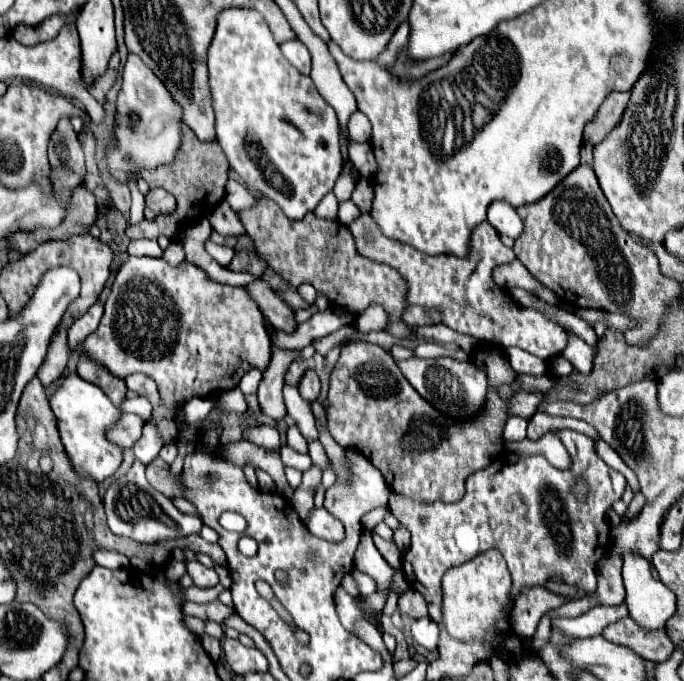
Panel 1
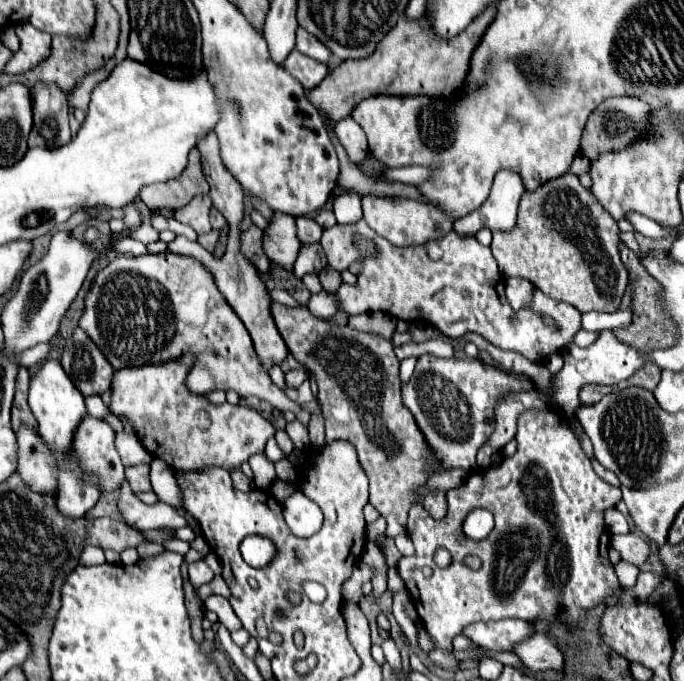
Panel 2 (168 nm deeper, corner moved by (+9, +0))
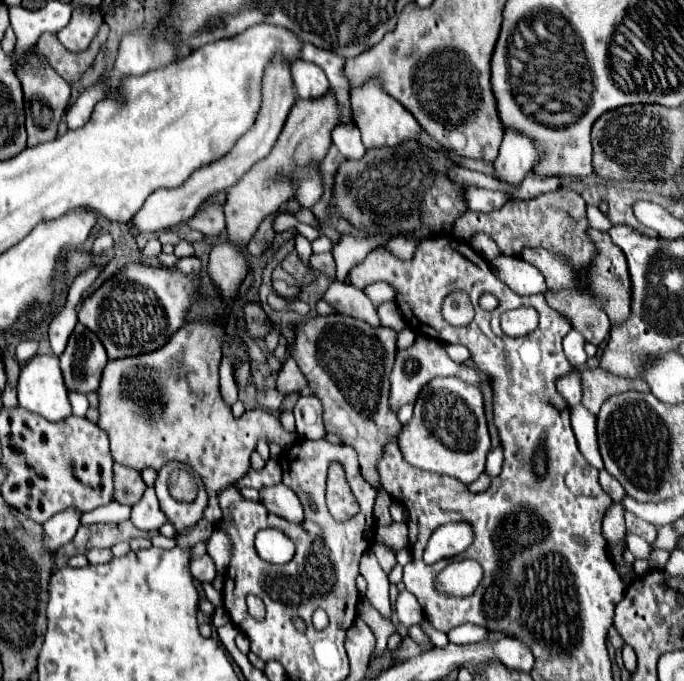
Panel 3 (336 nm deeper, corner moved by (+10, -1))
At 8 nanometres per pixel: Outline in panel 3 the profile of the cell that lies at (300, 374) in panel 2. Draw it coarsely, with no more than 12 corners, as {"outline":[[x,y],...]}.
{"outline":[[292,358],[278,374],[276,388],[282,394],[300,392],[304,374]]}

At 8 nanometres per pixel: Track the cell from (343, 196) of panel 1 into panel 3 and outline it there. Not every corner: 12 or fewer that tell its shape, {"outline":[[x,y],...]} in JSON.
{"outline":[[482,232],[472,236],[472,246],[488,262],[500,256],[496,242]]}

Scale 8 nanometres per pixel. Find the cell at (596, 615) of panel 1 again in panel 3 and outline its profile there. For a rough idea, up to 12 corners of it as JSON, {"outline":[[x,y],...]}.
{"outline":[[462,624],[448,632],[454,644],[482,642],[490,630],[476,624]]}

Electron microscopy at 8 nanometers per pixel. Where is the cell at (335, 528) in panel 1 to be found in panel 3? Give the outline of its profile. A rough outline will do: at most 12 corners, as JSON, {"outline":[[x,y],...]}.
{"outline":[[284,484],[262,488],[260,502],[294,524],[304,522],[304,506]]}

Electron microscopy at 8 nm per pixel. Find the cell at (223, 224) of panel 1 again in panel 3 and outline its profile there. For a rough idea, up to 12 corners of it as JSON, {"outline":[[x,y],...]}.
{"outline":[[220,206],[190,218],[188,226],[204,236],[220,236],[226,228]]}

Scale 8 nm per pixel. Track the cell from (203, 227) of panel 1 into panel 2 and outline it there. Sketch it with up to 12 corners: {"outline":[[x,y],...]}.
{"outline":[[197,195],[175,211],[175,219],[199,235],[211,231],[209,195]]}

